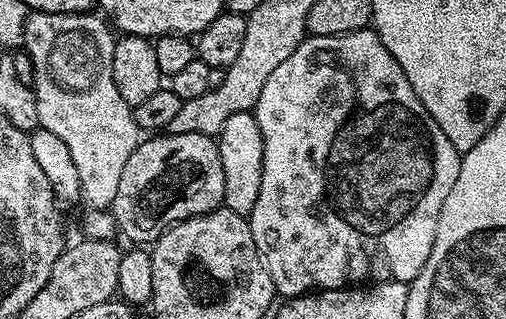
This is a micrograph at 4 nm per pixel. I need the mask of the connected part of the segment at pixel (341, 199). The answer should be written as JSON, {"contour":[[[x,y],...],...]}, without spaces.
{"contour":[[[366,29],[342,35],[306,37],[299,49],[295,49],[295,53],[291,53],[291,57],[287,57],[283,65],[278,65],[271,77],[267,77],[267,85],[263,85],[263,93],[259,93],[255,114],[259,121],[259,133],[263,133],[263,181],[259,189],[259,201],[255,201],[255,209],[247,218],[255,249],[271,277],[274,292],[281,297],[300,297],[316,291],[335,291],[350,285],[365,285],[370,281],[412,283],[423,265],[427,265],[427,257],[431,257],[435,229],[443,213],[443,201],[447,201],[447,193],[451,193],[455,177],[459,177],[461,155],[455,145],[447,141],[447,133],[439,129],[435,117],[423,109],[423,101],[415,97],[415,89],[411,89],[407,73],[403,73],[403,69],[399,69],[399,61],[387,53],[387,45],[383,45],[376,31]]]}

